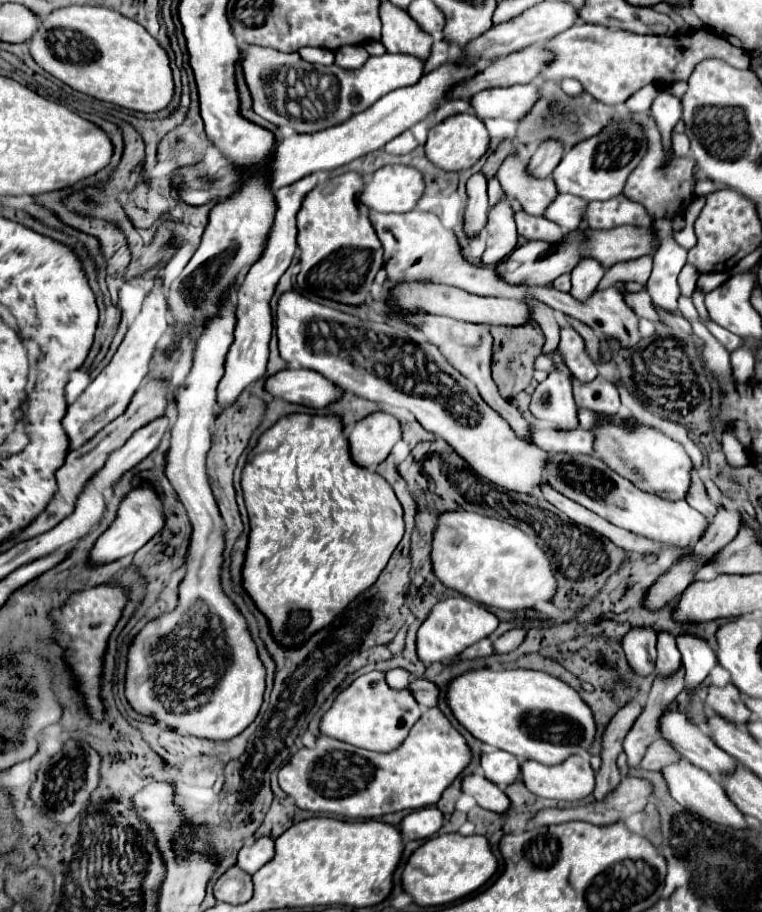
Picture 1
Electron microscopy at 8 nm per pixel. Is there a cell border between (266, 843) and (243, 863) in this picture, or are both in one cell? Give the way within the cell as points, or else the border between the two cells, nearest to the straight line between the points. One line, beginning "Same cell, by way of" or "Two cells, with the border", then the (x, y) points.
Same cell, by way of (254, 858)

